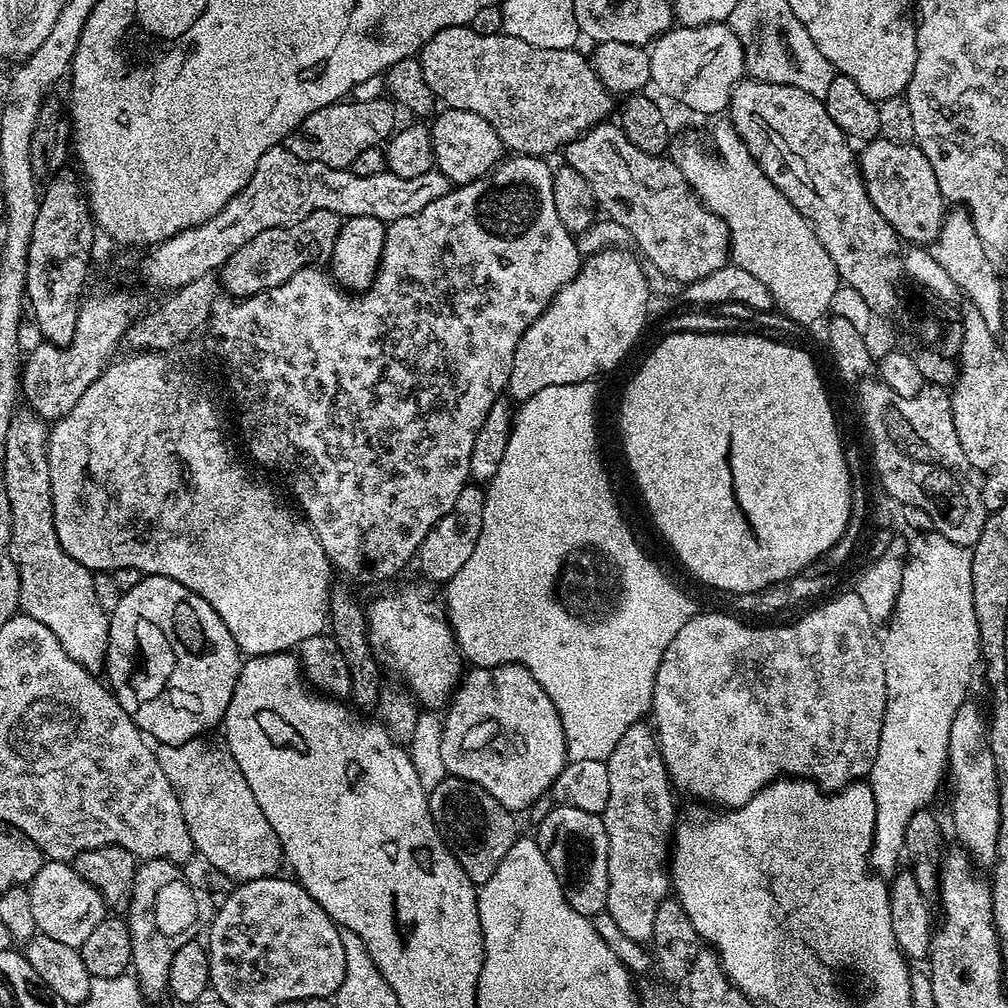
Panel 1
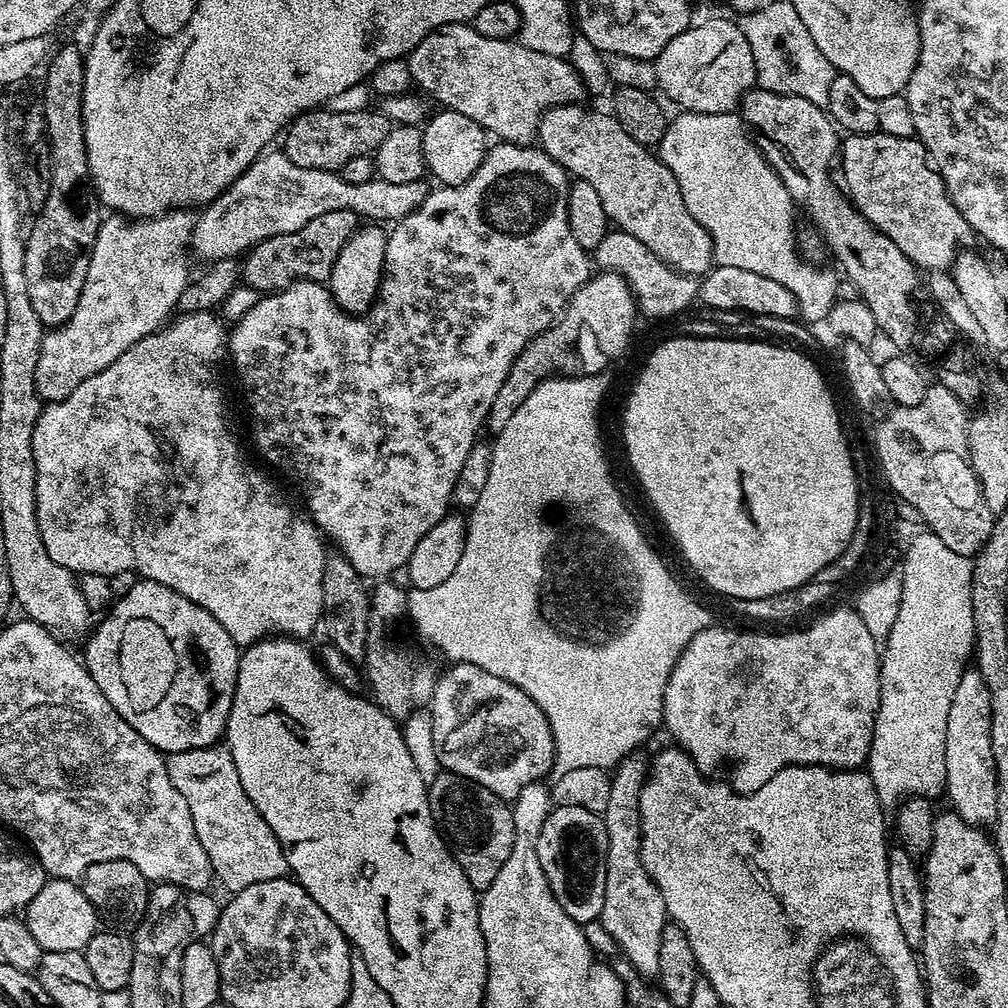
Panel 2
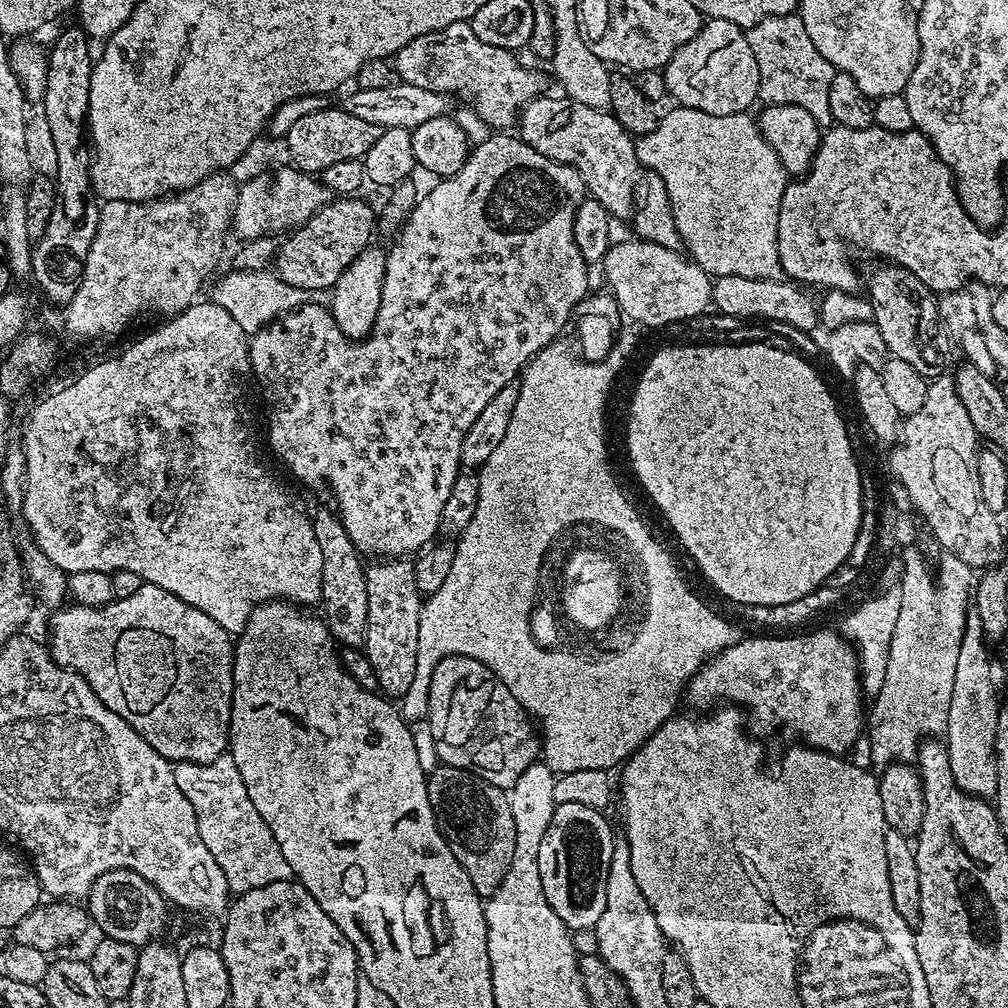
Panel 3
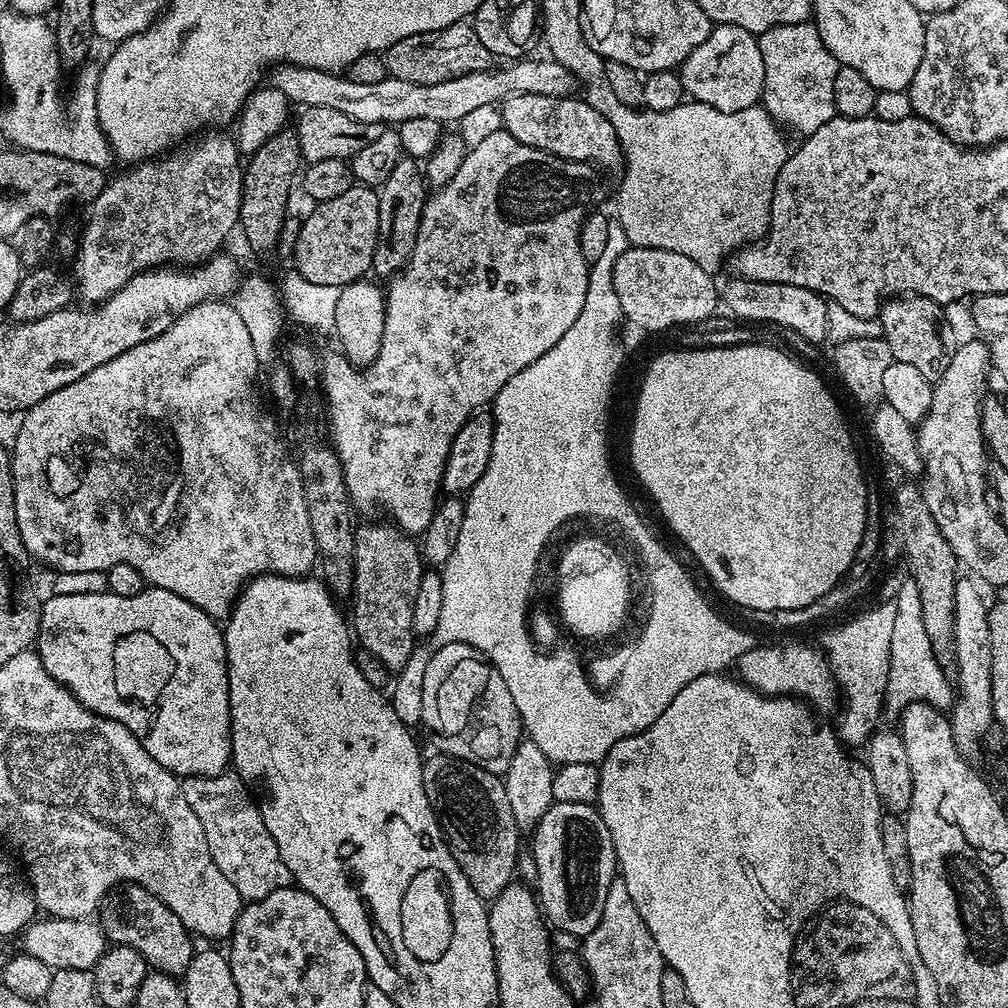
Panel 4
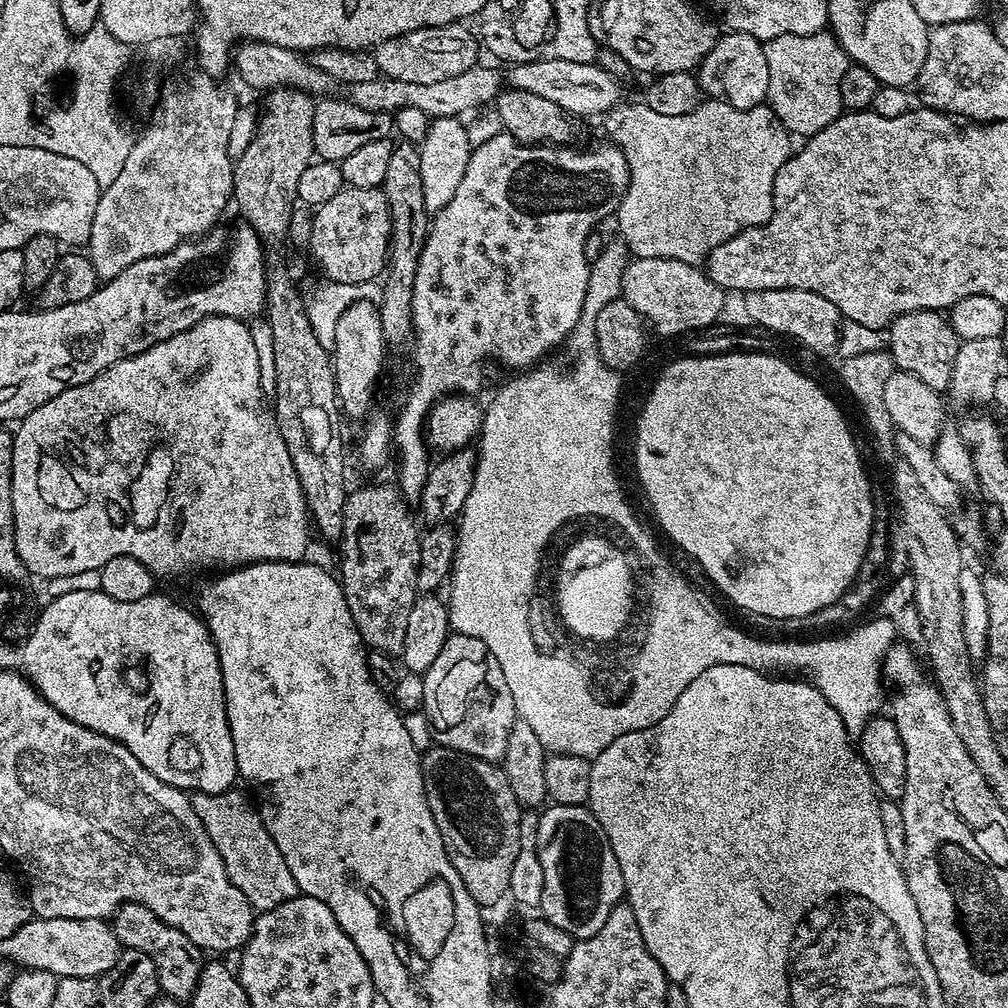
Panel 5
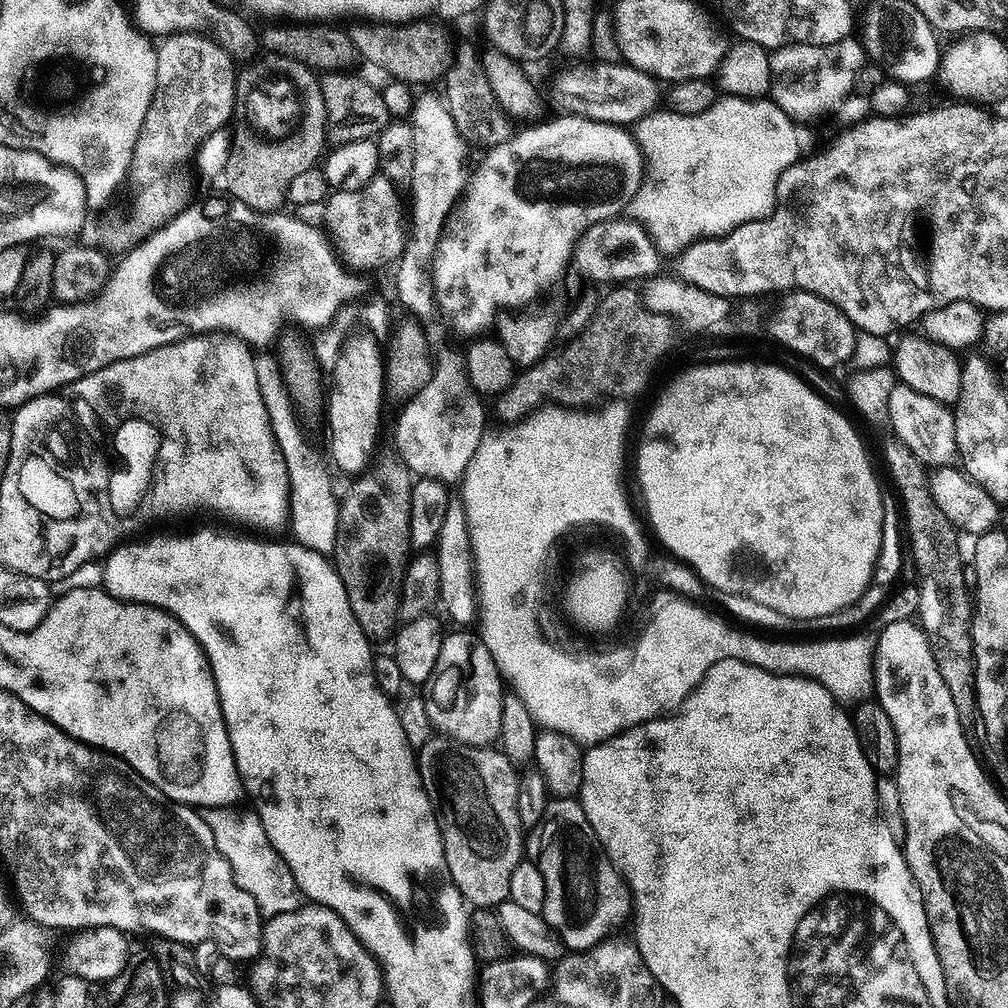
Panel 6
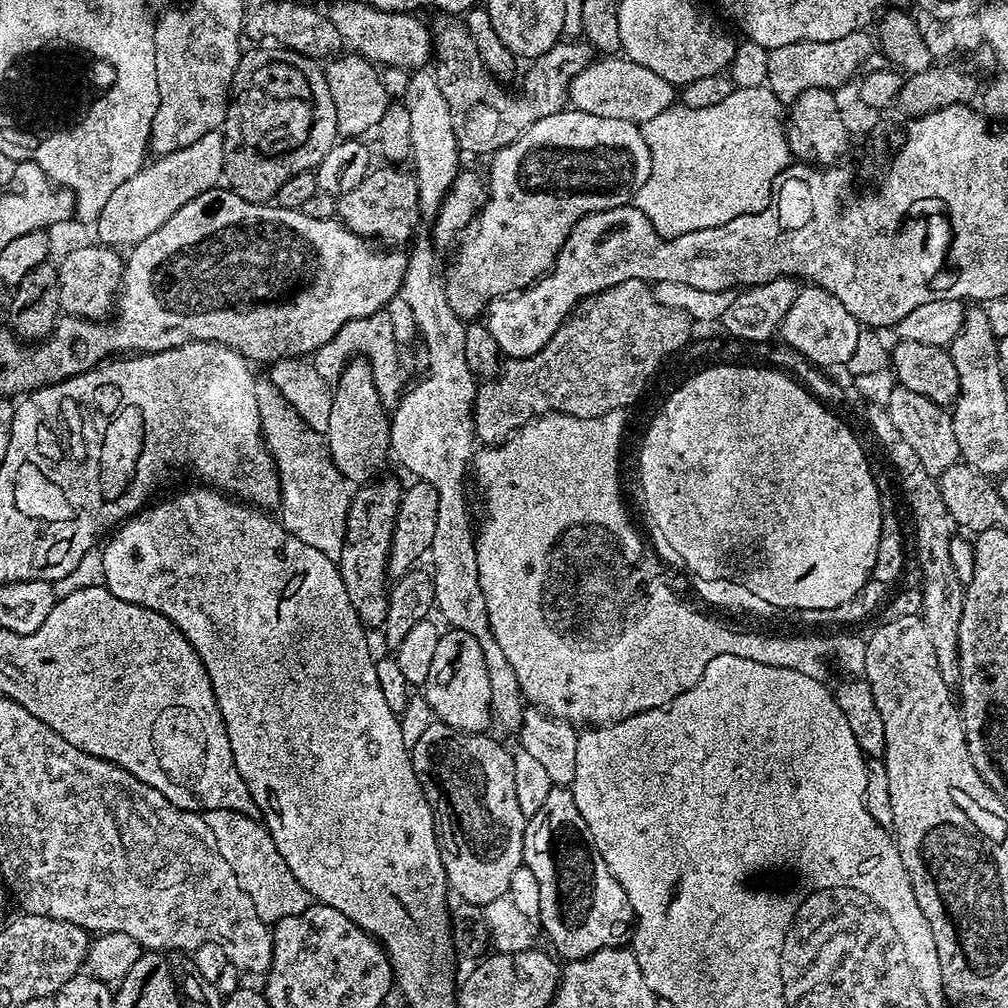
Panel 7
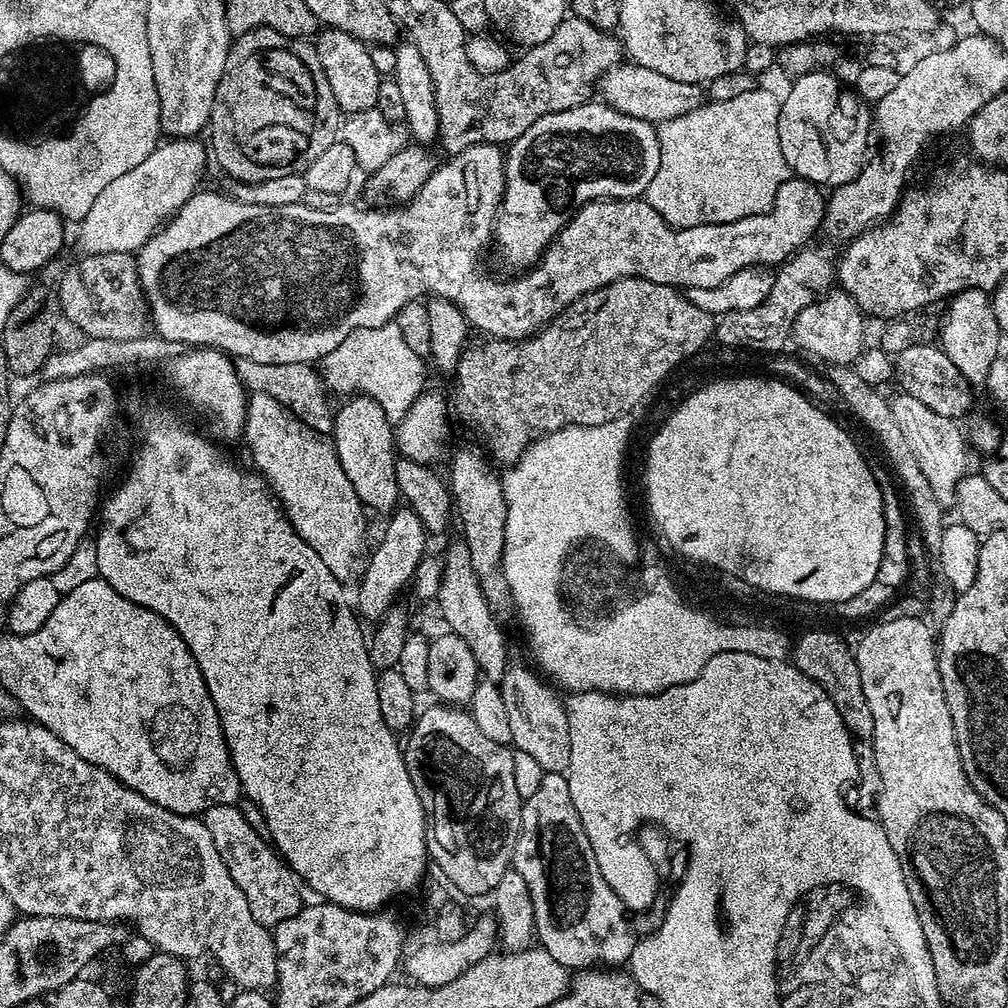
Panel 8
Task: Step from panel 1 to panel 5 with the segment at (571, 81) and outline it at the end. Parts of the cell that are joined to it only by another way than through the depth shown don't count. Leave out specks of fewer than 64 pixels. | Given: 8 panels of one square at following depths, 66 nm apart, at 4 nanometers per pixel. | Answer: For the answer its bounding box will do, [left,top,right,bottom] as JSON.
[374,22,478,84]

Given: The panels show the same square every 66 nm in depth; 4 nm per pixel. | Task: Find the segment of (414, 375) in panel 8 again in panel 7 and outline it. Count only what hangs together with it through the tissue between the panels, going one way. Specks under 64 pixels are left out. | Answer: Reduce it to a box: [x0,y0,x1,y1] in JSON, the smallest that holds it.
[312,311,403,404]

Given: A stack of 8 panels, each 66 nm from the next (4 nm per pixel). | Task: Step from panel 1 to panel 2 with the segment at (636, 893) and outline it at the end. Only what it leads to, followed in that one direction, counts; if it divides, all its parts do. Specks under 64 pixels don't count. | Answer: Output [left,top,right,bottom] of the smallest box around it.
[600,754,666,978]

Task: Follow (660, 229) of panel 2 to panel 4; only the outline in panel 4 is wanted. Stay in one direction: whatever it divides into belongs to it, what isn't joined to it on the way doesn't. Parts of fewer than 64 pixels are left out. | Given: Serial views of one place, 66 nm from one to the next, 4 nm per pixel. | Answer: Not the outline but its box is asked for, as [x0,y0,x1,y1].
[503,94,622,170]

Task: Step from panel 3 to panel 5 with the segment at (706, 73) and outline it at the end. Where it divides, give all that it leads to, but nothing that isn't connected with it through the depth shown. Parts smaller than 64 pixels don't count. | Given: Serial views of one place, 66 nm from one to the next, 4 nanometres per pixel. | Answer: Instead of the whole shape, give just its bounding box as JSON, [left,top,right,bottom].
[696,31,769,109]

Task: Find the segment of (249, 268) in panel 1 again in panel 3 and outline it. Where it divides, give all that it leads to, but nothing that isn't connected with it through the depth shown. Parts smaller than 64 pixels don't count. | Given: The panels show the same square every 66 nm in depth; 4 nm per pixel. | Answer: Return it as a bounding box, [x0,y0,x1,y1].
[274,198,376,293]

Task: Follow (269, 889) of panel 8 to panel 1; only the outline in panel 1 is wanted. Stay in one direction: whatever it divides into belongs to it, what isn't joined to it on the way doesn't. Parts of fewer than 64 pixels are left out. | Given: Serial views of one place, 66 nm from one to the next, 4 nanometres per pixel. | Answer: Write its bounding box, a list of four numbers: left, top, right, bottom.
[155,738,282,882]

